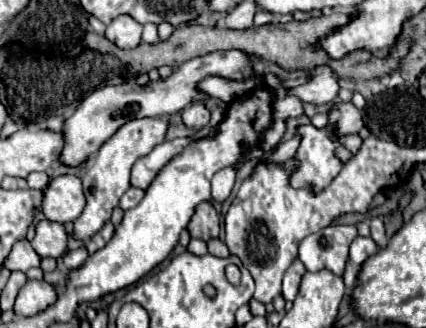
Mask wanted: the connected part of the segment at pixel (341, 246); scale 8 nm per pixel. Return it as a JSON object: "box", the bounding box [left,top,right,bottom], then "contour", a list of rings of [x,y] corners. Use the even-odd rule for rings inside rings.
{"box":[298,225,356,275],"contour":[[[328,225],[302,239],[298,259],[308,271],[330,269],[332,273],[342,275],[348,259],[348,245],[356,235],[354,225]]]}

